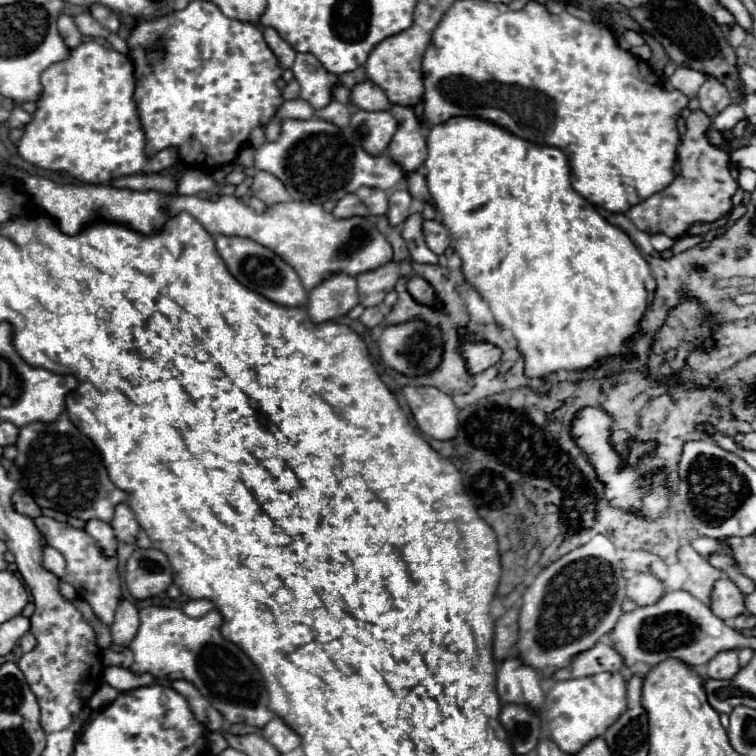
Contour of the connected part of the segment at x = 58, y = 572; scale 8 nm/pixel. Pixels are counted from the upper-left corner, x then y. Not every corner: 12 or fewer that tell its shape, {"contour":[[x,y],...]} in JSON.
{"contour":[[51,546],[43,550],[43,566],[65,576],[65,558]]}

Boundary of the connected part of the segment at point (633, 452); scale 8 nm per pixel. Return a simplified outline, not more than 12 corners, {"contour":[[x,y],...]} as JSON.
{"contour":[[585,408],[573,438],[593,462],[611,506],[659,518],[669,504],[665,474],[639,486],[635,460],[655,442],[609,444],[609,414]]}

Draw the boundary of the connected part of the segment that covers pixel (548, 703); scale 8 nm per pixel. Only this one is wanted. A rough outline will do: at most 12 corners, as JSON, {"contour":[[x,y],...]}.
{"contour":[[623,676],[555,682],[549,738],[577,754],[627,710]]}

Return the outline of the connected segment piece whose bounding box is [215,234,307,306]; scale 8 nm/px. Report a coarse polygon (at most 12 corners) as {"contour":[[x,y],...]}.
{"contour":[[215,234],[229,272],[283,306],[305,306],[297,272],[251,238]]}

